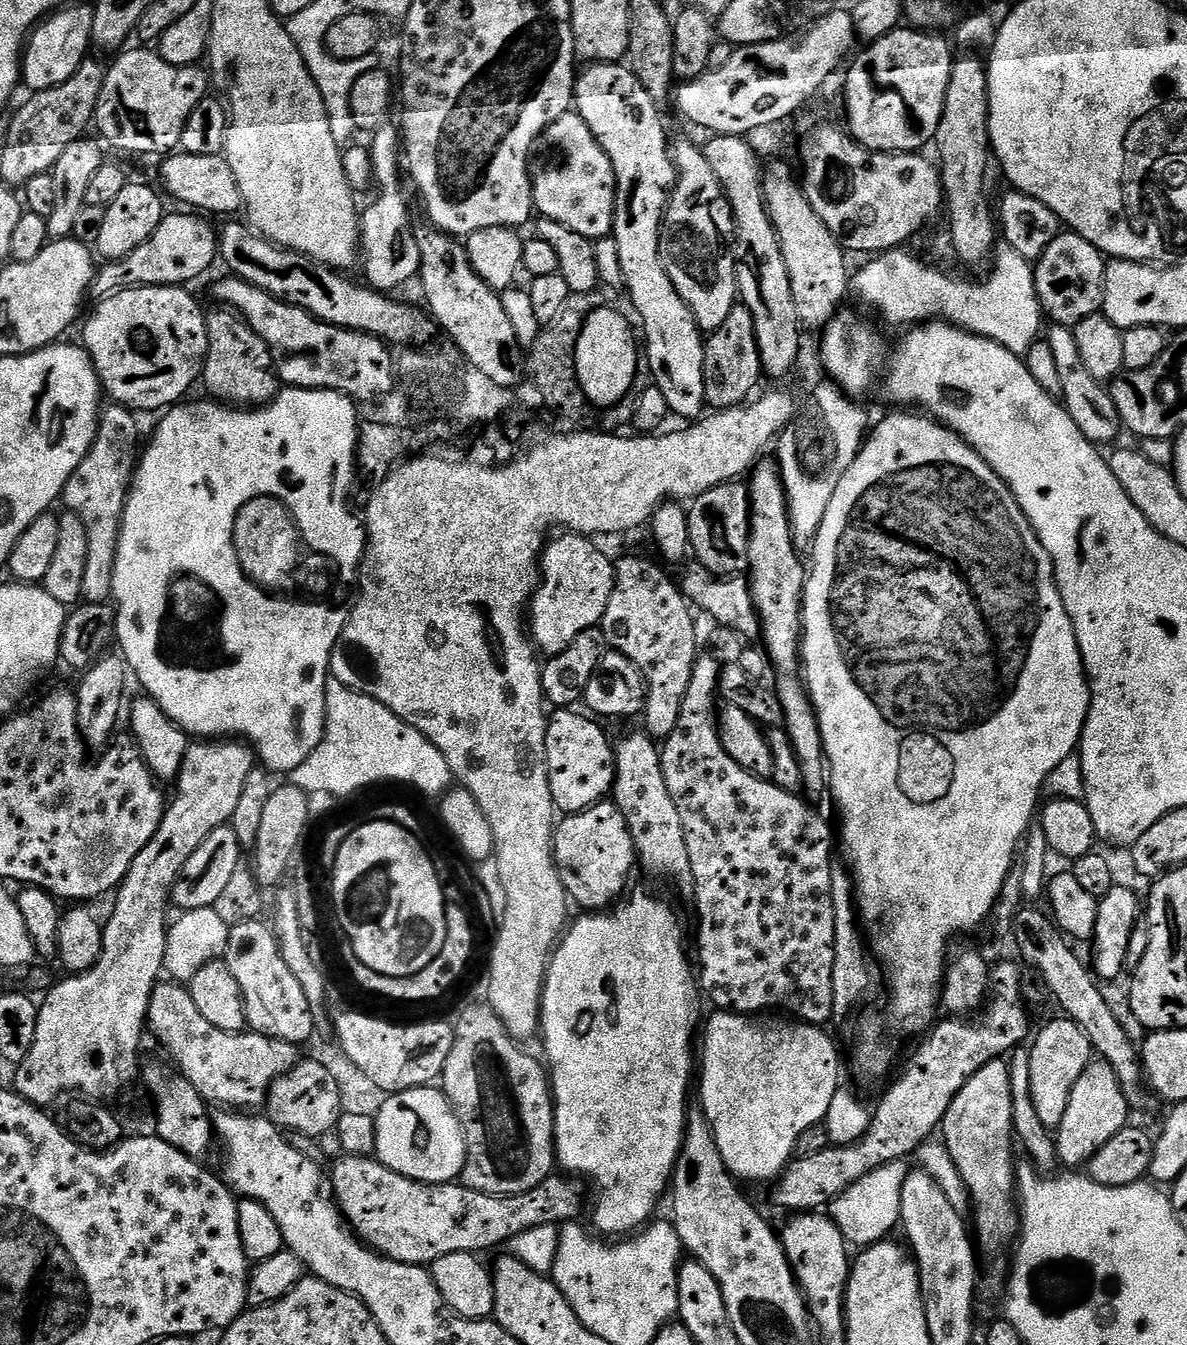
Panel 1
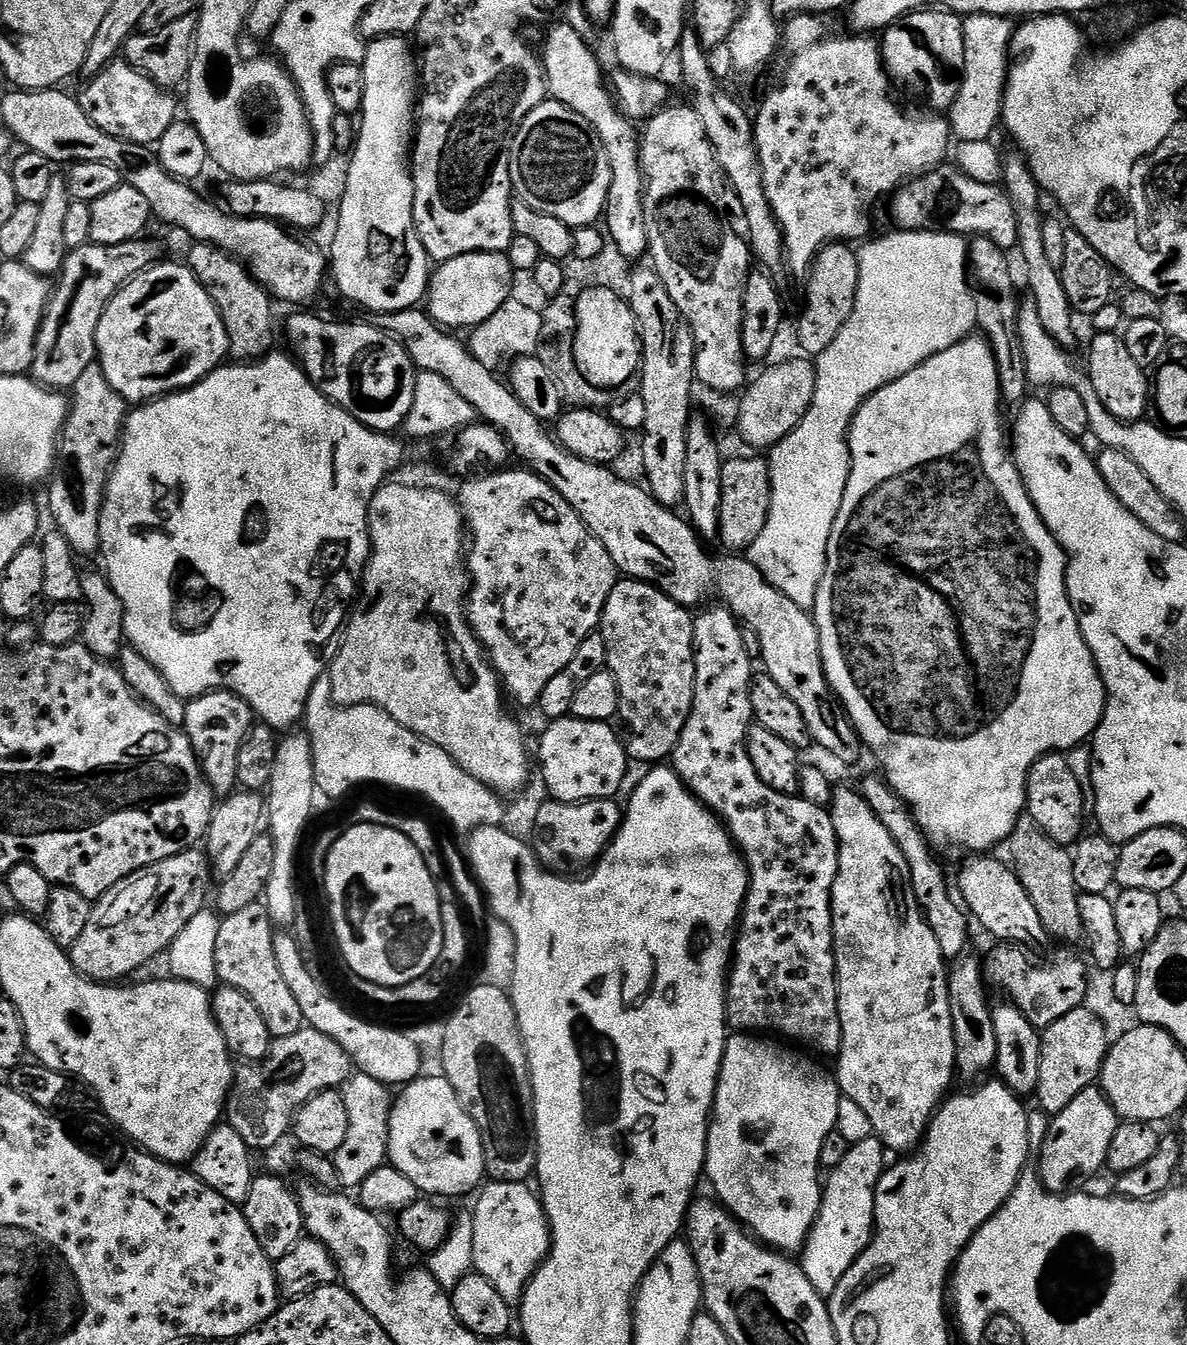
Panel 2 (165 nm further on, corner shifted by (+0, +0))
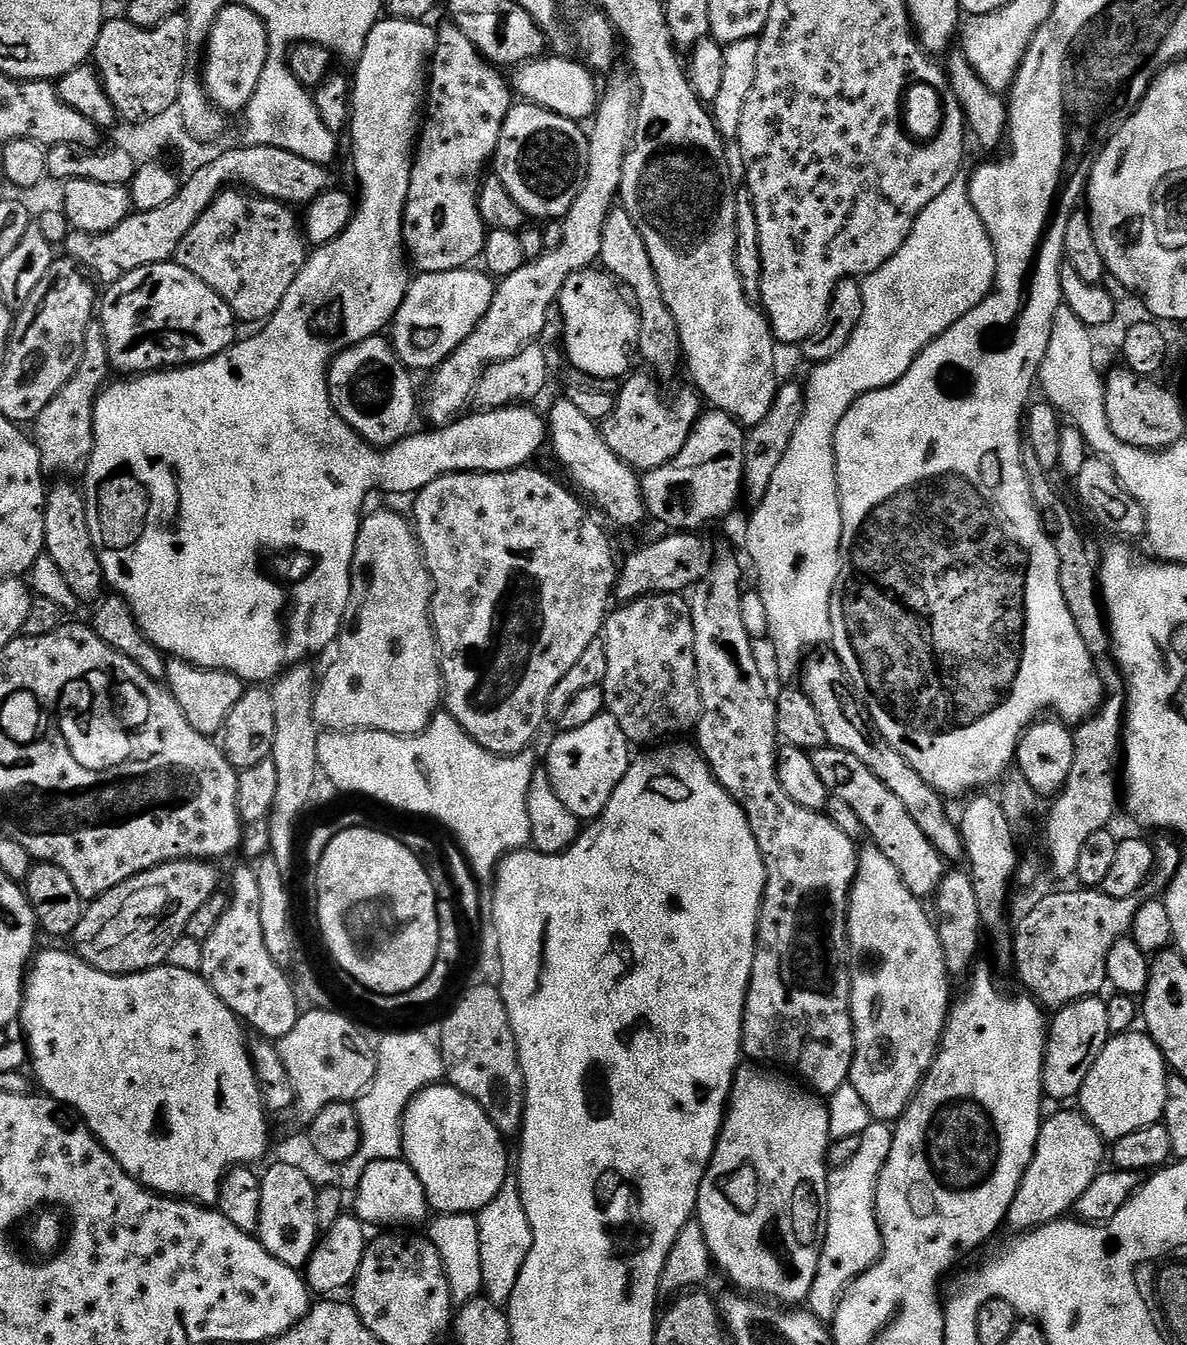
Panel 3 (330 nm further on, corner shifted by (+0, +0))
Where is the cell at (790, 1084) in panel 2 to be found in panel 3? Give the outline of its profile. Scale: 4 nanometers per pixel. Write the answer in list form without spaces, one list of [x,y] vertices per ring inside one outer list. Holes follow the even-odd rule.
[[[742,1066],[732,1083],[732,1096],[728,1100],[728,1110],[724,1114],[724,1126],[716,1139],[716,1149],[712,1155],[706,1174],[698,1190],[698,1202],[694,1213],[700,1221],[702,1234],[706,1234],[706,1246],[710,1246],[712,1263],[728,1275],[733,1289],[753,1298],[772,1298],[777,1296],[779,1303],[784,1306],[800,1306],[805,1303],[810,1294],[810,1286],[814,1286],[814,1278],[818,1274],[818,1262],[824,1249],[826,1226],[828,1225],[828,1145],[830,1143],[830,1114],[829,1105],[819,1095],[805,1090],[799,1083],[791,1084],[787,1075],[764,1066]]]

